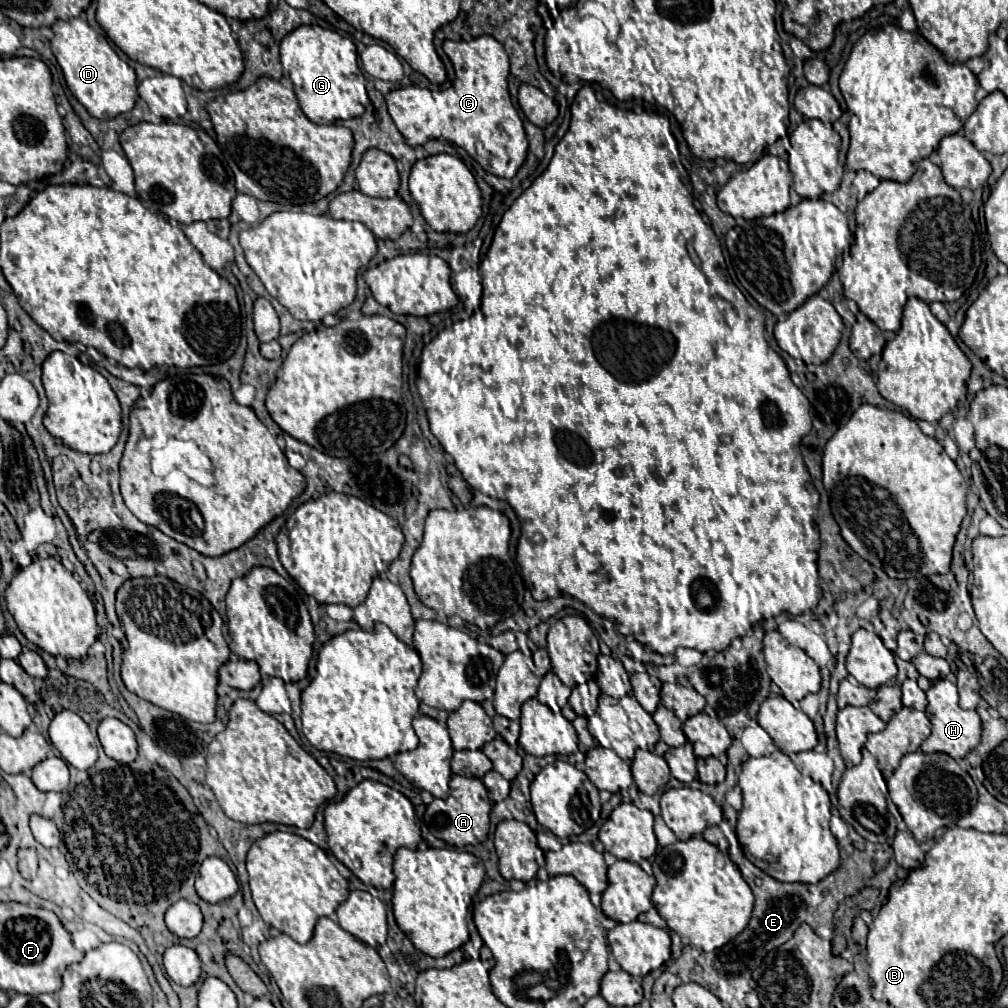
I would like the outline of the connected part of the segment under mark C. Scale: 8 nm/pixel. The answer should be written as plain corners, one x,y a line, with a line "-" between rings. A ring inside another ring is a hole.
478,36
472,40
446,40
444,42
444,52
448,54
448,58
454,64
456,70
456,80
454,84
446,89
432,90
420,88
418,86
406,86
406,88
398,88
392,90
386,96
386,104
388,104
388,112
396,124
396,128
400,130
400,134
404,136
404,140
408,140
408,144
412,146
422,146
432,138
446,138
448,142
464,148
476,162
482,164
482,168
486,172
492,172
496,176
502,178
512,178
518,168
522,166
522,162
526,160
528,154
528,142
524,136
524,128
522,128
522,120
516,112
516,108
512,106
510,94
508,94
508,74
510,74
510,62
508,62
508,54
504,50
504,46
492,38
492,36
-
476,142
482,142
484,148
494,156
490,160
482,158
476,152

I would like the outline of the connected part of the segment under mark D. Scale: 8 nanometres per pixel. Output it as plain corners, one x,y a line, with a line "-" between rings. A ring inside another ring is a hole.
72,18
66,22
56,22
52,26
54,38
52,38
52,52
64,72
64,80
70,88
70,92
76,96
76,100
96,118
106,120
112,116
118,116
122,112
128,112
134,108
138,100
138,84
136,84
136,72
132,66
128,66
108,44
104,36
100,36
96,30
88,26
82,18

